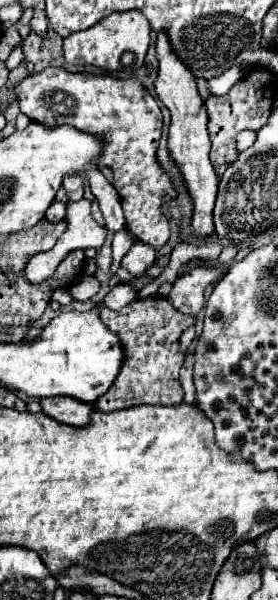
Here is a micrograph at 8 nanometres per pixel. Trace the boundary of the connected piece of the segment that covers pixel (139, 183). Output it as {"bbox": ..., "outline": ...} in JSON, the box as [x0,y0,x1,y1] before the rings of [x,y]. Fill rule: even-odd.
{"bbox":[16,68,176,250],"outline":[[[44,68],[16,86],[20,110],[38,124],[56,128],[68,124],[80,132],[88,132],[104,140],[100,166],[108,166],[114,174],[112,184],[122,200],[126,230],[140,242],[160,250],[170,240],[170,224],[162,214],[162,204],[176,200],[176,188],[168,172],[156,160],[162,130],[162,112],[150,92],[136,80],[118,80],[112,76],[74,74],[64,68]]]}

